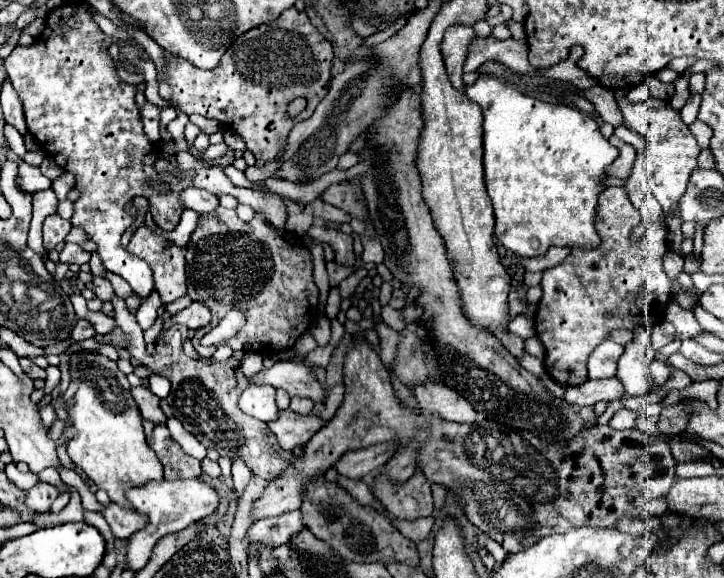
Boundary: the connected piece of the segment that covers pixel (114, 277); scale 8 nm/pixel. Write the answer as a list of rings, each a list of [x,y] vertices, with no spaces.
[[[107,271],[104,277],[110,281],[117,296],[124,299],[129,296],[136,296],[136,293],[133,292],[129,284],[121,276]]]

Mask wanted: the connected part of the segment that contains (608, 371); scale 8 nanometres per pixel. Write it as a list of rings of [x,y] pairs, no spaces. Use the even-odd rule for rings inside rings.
[[[604,340],[600,342],[594,352],[588,358],[588,374],[590,380],[600,380],[600,378],[612,378],[616,376],[616,368],[618,368],[618,358],[622,356],[624,346],[612,342],[612,340]]]

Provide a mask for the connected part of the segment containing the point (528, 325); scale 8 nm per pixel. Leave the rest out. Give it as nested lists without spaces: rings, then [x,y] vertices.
[[[518,316],[512,320],[512,324],[508,324],[508,330],[514,332],[516,336],[520,336],[522,340],[534,338],[536,330],[534,330],[534,320],[530,320],[528,316]]]

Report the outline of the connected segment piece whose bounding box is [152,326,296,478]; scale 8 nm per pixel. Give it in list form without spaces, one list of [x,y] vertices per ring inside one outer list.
[[[170,328],[166,336],[156,342],[156,352],[152,356],[154,364],[158,364],[156,374],[164,376],[172,384],[172,392],[168,394],[168,404],[172,408],[174,418],[182,422],[182,426],[192,434],[204,434],[210,438],[206,446],[216,448],[226,458],[242,458],[246,466],[260,478],[278,478],[294,460],[292,452],[284,452],[276,448],[276,438],[268,432],[268,426],[256,418],[246,416],[238,408],[238,398],[248,386],[246,376],[240,370],[240,362],[232,356],[224,362],[206,362],[188,358],[182,352],[182,340],[186,338],[188,328]]]

